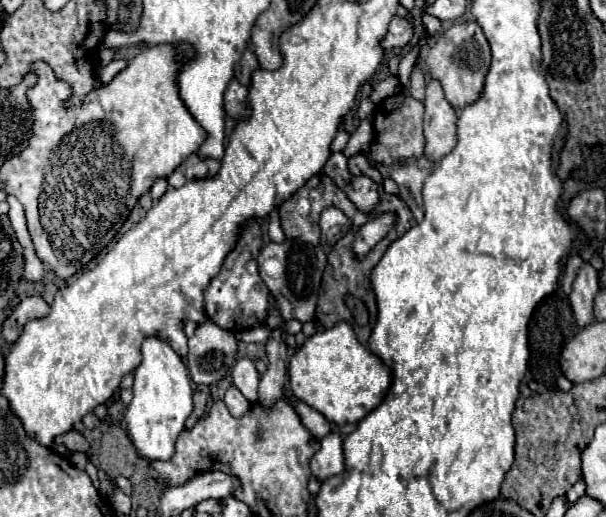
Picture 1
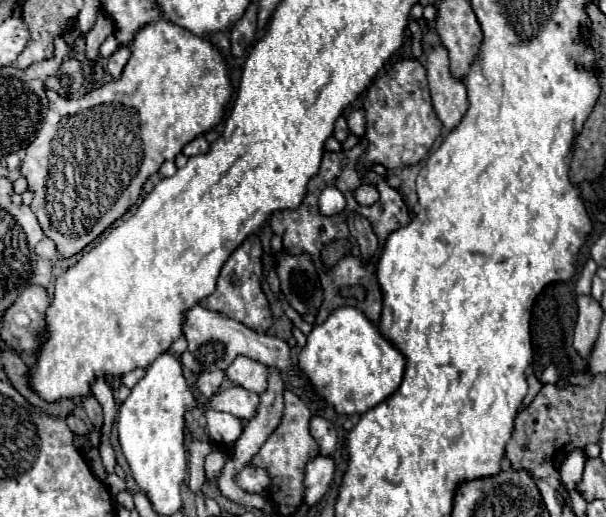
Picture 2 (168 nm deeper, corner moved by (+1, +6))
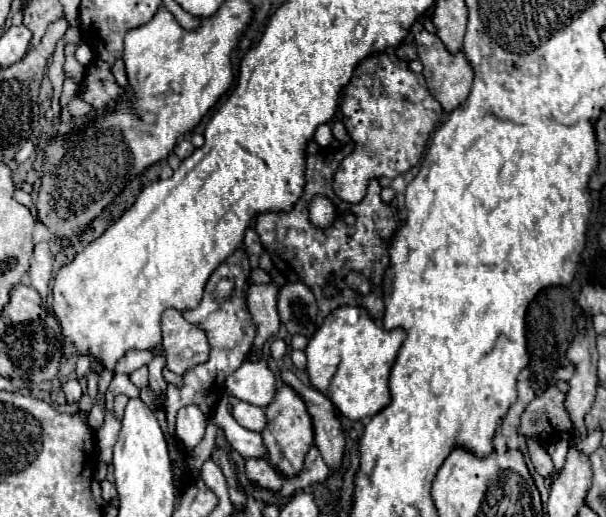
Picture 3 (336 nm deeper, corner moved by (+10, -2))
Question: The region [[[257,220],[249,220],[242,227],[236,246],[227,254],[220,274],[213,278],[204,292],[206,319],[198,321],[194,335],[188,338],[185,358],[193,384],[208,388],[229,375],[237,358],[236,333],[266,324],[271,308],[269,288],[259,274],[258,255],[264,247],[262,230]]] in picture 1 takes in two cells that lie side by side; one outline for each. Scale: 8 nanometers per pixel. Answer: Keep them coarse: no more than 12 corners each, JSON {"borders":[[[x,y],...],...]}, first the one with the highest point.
{"borders":[[[257,220],[242,227],[204,292],[206,318],[232,333],[266,324]],[[199,320],[185,358],[208,388],[236,362],[236,333]]]}

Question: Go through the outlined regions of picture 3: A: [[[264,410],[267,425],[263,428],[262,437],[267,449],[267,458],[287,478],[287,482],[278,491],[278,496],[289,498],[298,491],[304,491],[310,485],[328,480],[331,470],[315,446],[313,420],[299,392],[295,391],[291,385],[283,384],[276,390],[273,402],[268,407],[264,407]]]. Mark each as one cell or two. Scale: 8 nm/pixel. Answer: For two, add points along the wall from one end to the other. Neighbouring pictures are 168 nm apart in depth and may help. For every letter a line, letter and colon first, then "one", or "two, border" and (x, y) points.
A: two, border (314, 443), (306, 452), (300, 470), (287, 478)

